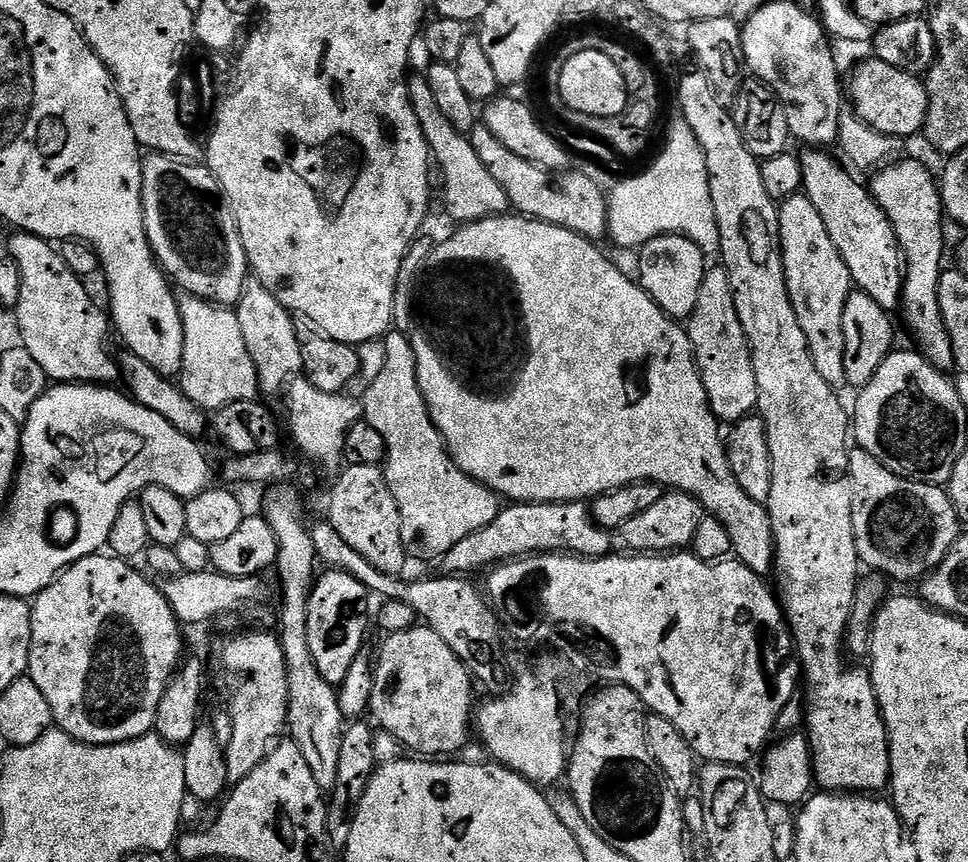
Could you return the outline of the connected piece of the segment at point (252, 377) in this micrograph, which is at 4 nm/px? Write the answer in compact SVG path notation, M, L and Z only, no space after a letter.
M187 294L181 295L179 301L184 327L184 366L178 383L190 402L205 410L215 410L230 406L230 402L257 399L258 374L246 350L246 338L242 338L242 326L238 326L235 311Z

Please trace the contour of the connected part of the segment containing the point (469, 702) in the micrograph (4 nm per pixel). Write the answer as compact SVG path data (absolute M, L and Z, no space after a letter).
M427 626L390 632L383 639L384 645L380 653L375 653L372 669L374 684L368 703L371 719L377 725L380 723L398 743L405 744L412 751L409 753L424 758L448 758L462 750L462 746L473 739L474 709L478 704L476 692L472 689L474 677L468 671L468 665L463 664L458 654L446 646L444 639Z

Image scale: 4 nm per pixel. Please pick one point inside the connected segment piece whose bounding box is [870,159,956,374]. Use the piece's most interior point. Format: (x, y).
(907, 193)

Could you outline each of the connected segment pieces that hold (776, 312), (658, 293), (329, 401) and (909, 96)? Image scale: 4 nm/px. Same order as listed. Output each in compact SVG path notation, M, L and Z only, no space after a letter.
M693 70L686 73L676 88L676 100L680 103L679 115L688 123L690 130L694 130L706 158L710 198L714 202L714 218L718 218L718 256L724 259L721 260L722 267L730 278L730 290L734 290L734 310L738 310L738 322L742 322L748 349L752 352L754 378L758 378L756 407L768 431L772 463L770 498L766 507L776 547L775 587L778 592L780 587L778 599L792 633L803 679L806 684L808 680L809 684L806 735L812 746L812 775L815 783L829 792L880 794L883 788L885 791L889 787L892 778L886 722L880 713L880 703L874 694L869 669L851 663L844 664L846 622L854 606L856 585L862 572L854 538L852 491L848 481L850 412L844 409L843 402L836 397L839 396L837 389L828 385L822 374L818 374L806 334L802 334L802 326L798 326L798 314L794 314L794 306L790 302L784 259L780 253L780 209L777 201L766 194L760 160L746 146L742 130L738 130L729 105L717 96L705 72Z
M659 236L646 242L638 252L640 255L640 287L654 298L667 316L677 322L687 321L698 302L698 289L702 287L702 278L706 271L706 254L697 244L685 236Z
M297 378L287 389L288 424L296 444L313 460L313 465L339 469L345 463L344 447L346 434L362 418L362 404L359 399L351 400L348 394L319 392L307 378Z
M869 58L852 69L850 79L852 79L851 107L857 118L866 122L866 126L870 126L875 132L881 132L883 136L893 138L912 136L915 132L917 135L923 129L926 122L926 110L928 109L928 95L924 89L924 80L921 77L911 76L906 70L897 70L895 66L889 66L887 62Z

